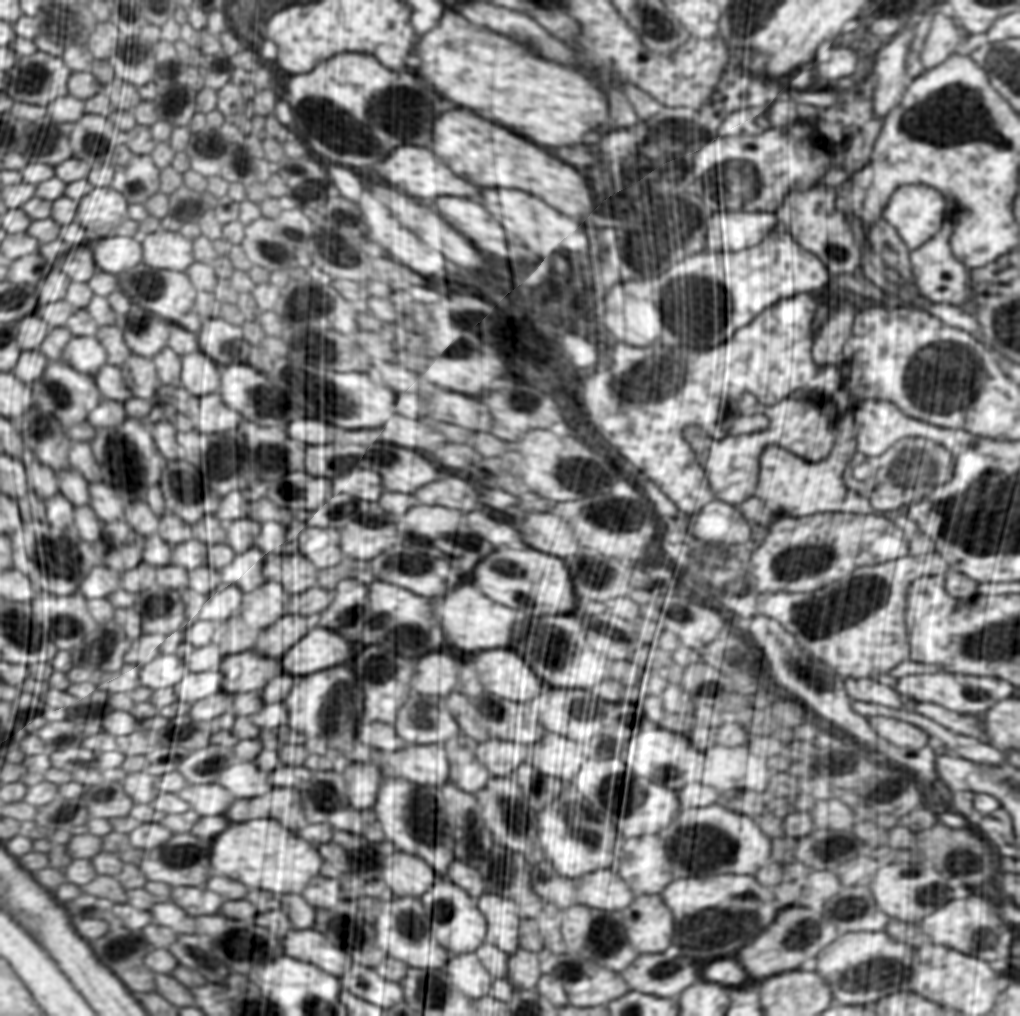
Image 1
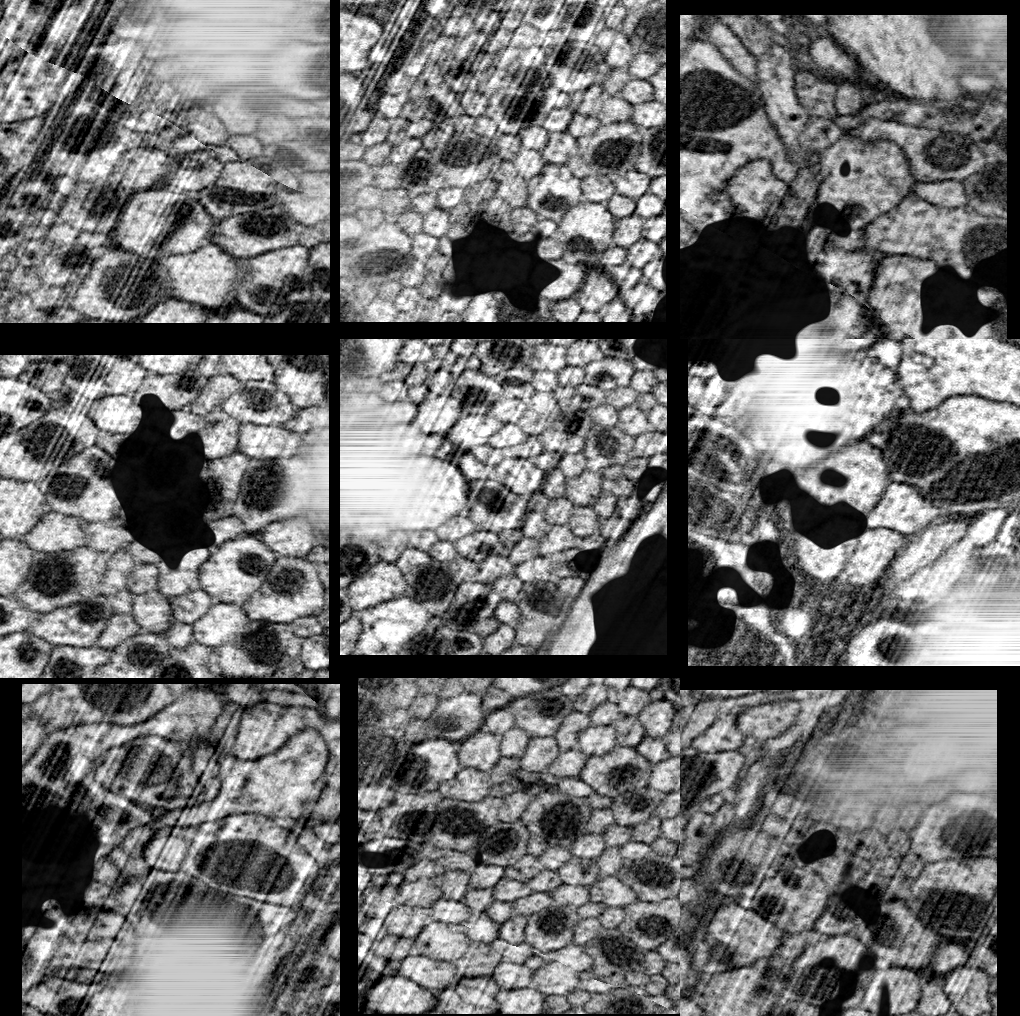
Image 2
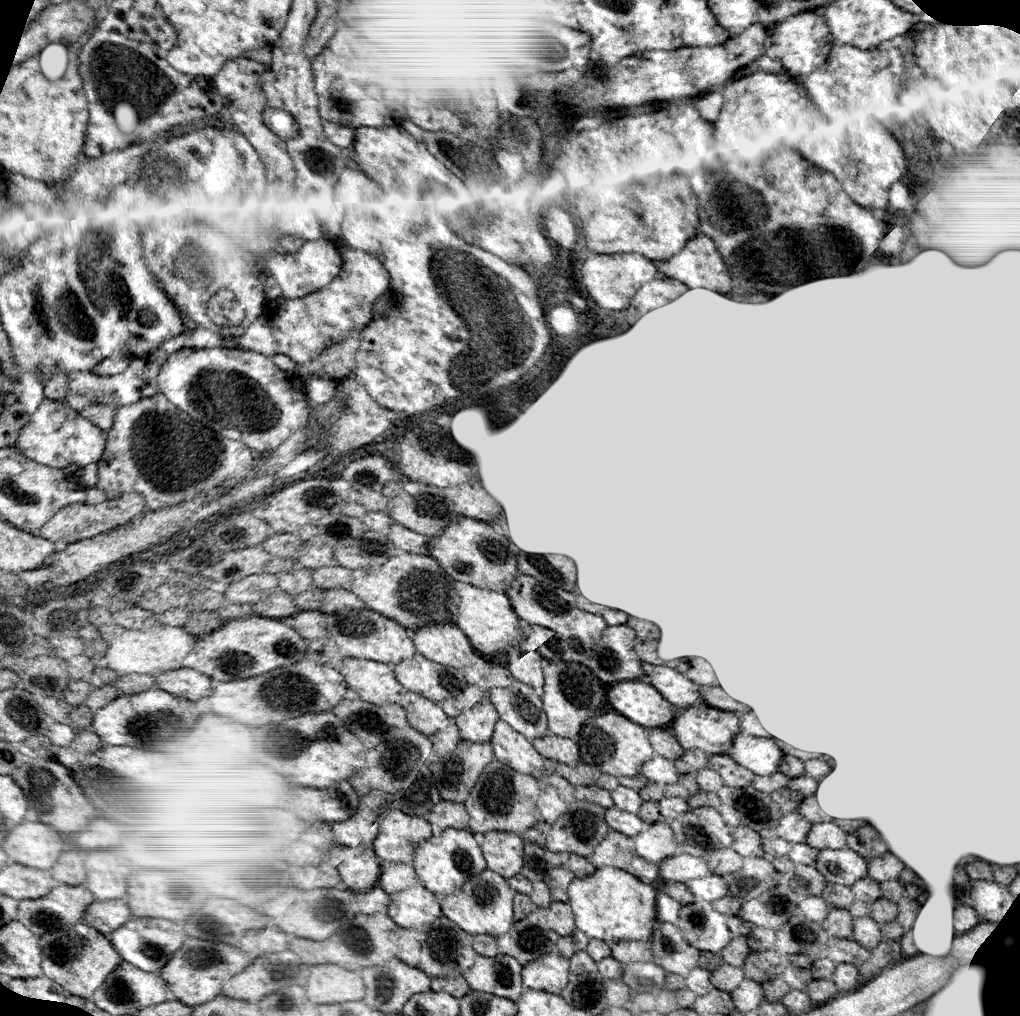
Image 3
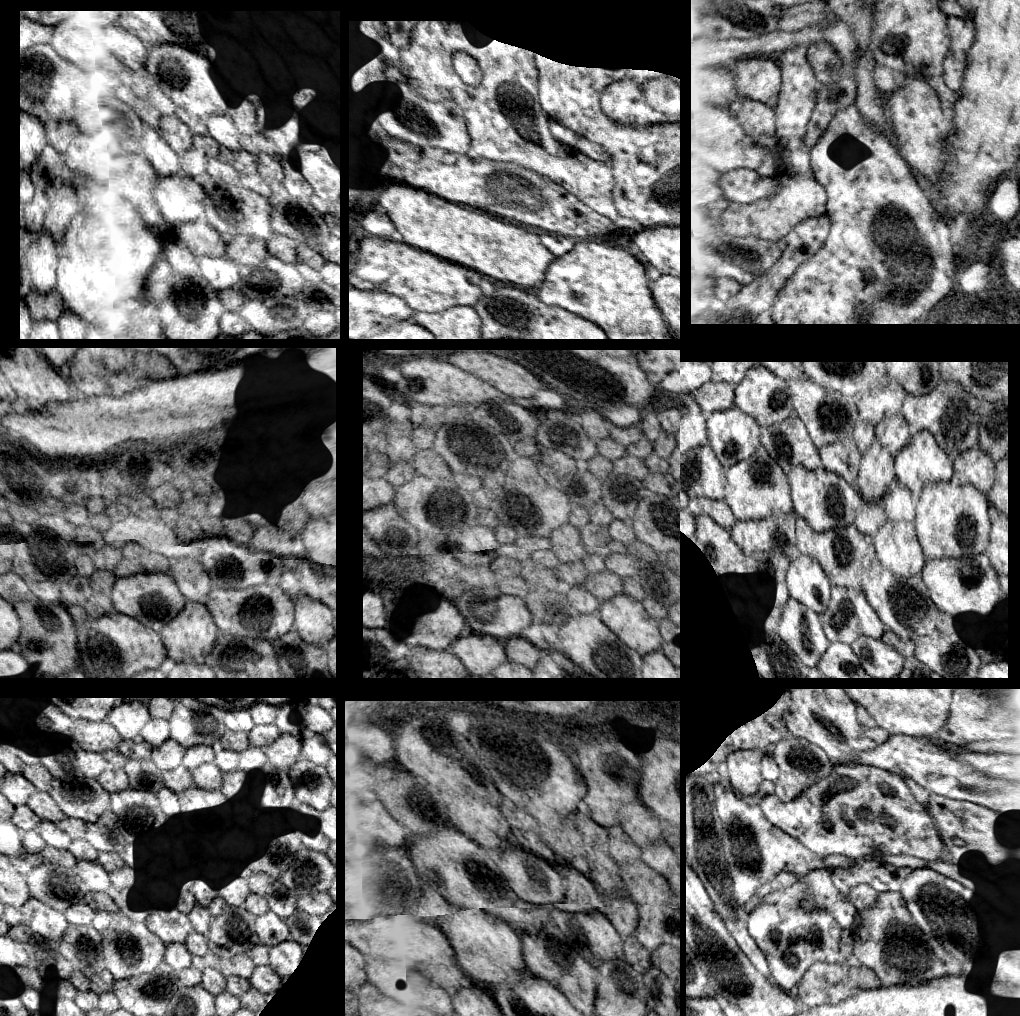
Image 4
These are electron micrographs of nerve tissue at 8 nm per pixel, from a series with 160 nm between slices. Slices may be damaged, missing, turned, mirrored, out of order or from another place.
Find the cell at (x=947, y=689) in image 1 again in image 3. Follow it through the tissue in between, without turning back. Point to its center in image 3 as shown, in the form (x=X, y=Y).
(x=32, y=497)

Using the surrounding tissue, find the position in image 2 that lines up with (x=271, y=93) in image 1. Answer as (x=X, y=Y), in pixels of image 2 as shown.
(x=379, y=95)

